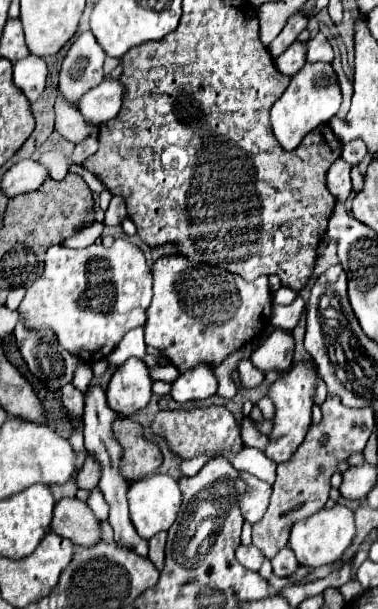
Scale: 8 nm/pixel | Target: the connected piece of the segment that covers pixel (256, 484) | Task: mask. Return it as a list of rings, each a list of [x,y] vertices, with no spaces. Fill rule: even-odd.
[[[239,471],[239,475],[243,475],[243,481],[247,483],[241,499],[239,499],[239,507],[241,507],[241,513],[243,517],[249,521],[249,523],[257,523],[267,507],[269,507],[269,497],[271,497],[271,485],[257,479],[255,475],[247,473],[247,471]]]

